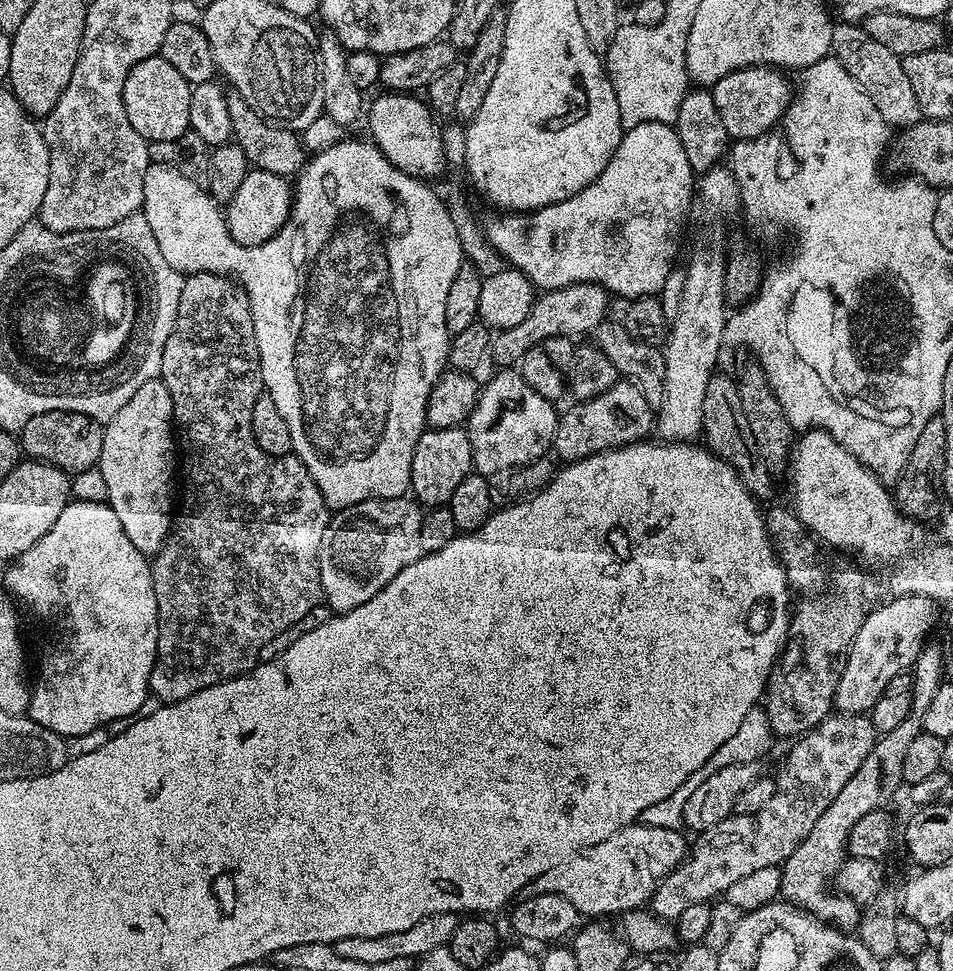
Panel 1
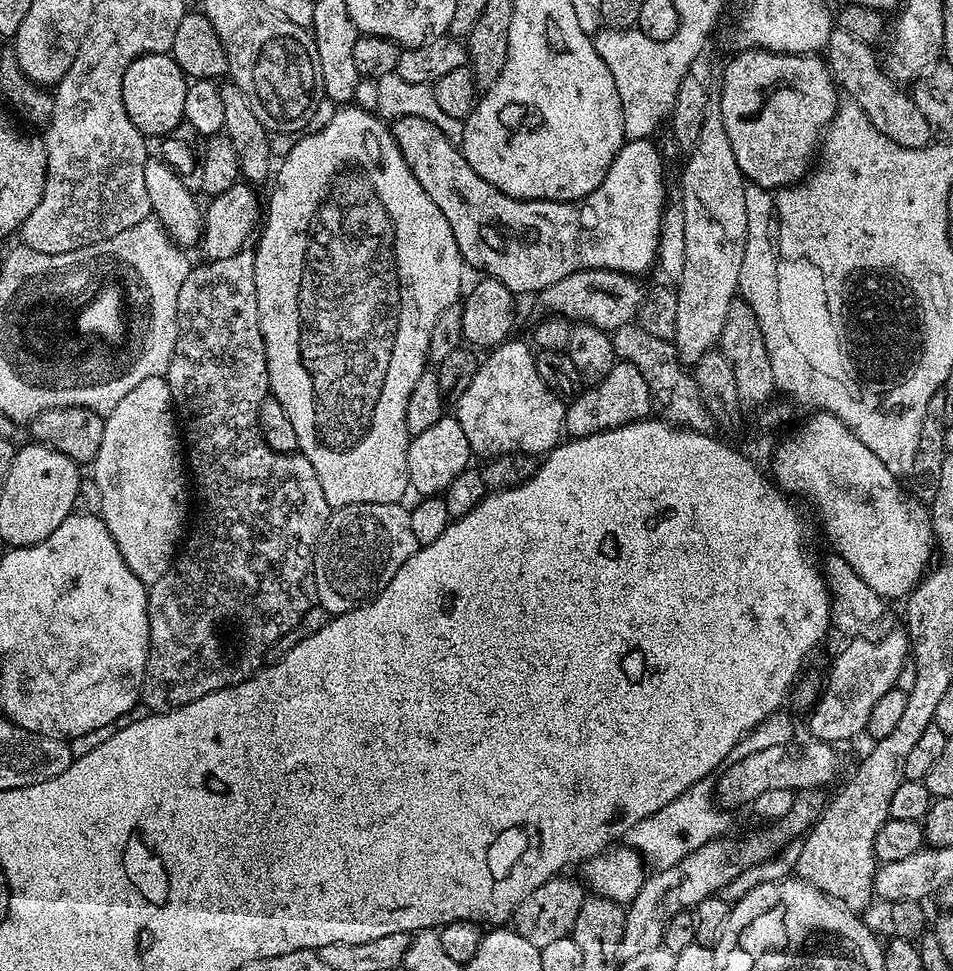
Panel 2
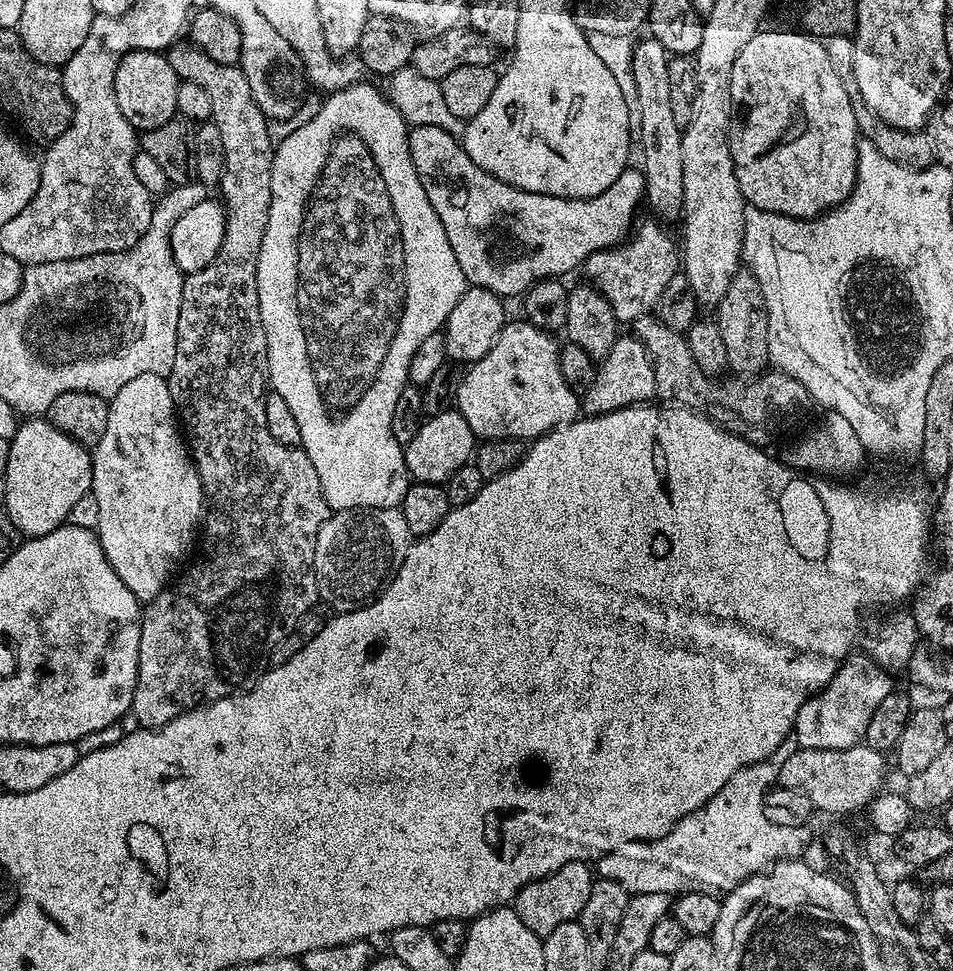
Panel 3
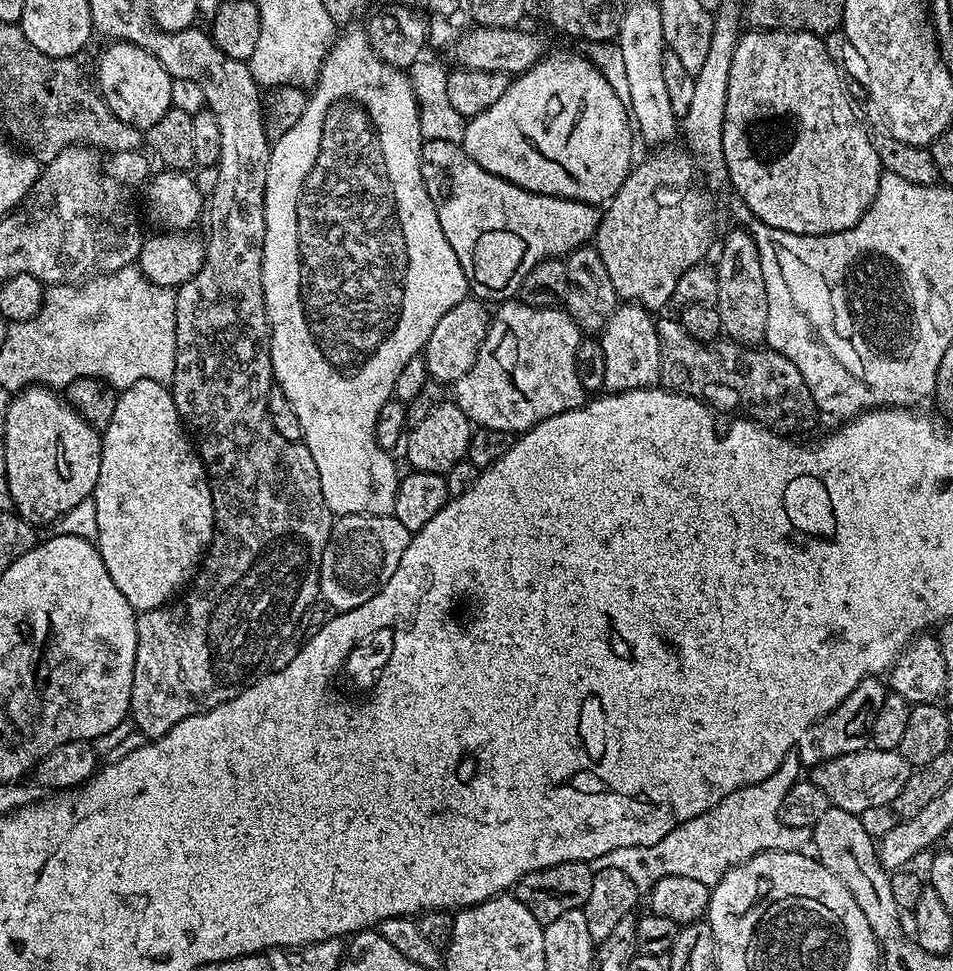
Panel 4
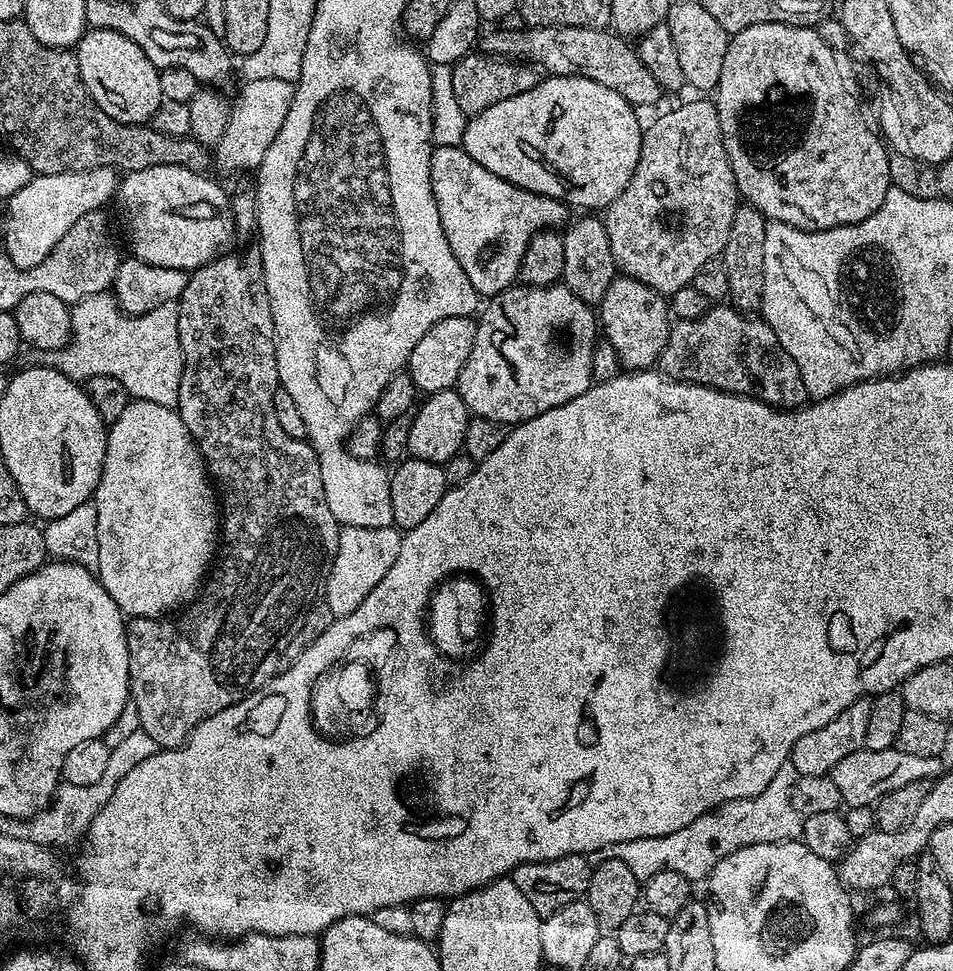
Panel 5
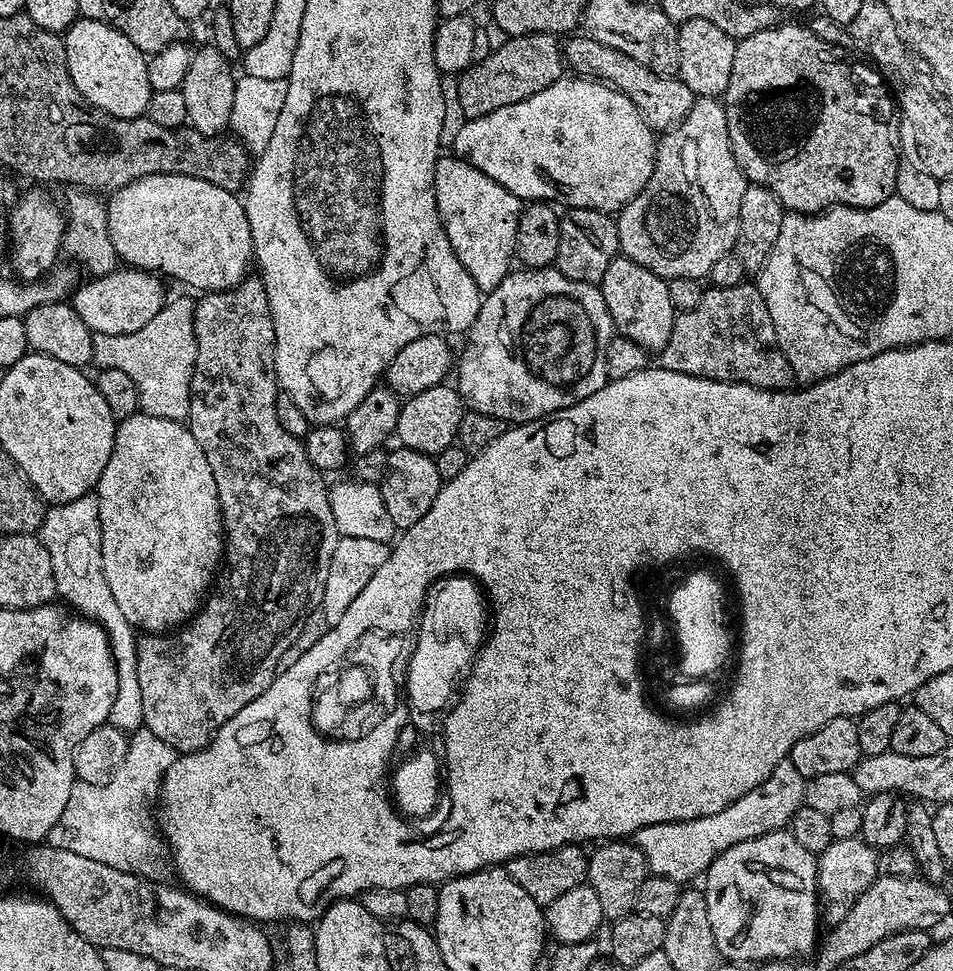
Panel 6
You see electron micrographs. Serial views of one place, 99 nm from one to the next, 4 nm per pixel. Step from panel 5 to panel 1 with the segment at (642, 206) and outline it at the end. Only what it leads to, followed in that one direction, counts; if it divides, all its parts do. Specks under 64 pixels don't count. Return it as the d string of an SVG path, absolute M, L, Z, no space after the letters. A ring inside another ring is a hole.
M571 284L537 295L534 306L530 314L526 314L524 321L518 322L518 326L501 328L493 335L490 360L500 364L496 366L516 366L519 365L522 354L526 354L526 350L543 345L546 338L587 337L609 315L608 300L610 301L609 293L605 292L600 284Z

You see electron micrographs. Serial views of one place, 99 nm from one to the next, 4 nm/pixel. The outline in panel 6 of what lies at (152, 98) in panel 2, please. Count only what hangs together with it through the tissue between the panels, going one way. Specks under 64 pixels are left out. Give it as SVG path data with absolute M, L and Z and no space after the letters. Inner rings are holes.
M77 18L63 37L70 78L74 78L74 86L91 104L120 120L132 120L147 113L153 93L150 78L146 78L148 60L126 34L97 20Z

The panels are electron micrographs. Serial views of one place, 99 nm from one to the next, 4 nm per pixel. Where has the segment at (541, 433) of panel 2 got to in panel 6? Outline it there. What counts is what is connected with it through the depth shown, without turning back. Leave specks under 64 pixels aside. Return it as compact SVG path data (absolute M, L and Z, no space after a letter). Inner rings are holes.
M520 266L509 271L508 276L502 278L500 285L481 299L478 318L474 318L474 322L469 326L466 335L463 337L463 340L465 339L464 349L461 352L459 349L458 352L458 363L454 368L454 387L459 392L465 405L478 414L490 414L512 426L525 424L531 420L540 420L543 416L549 416L563 408L572 408L578 402L582 402L582 398L590 398L590 394L602 390L602 386L609 381L606 374L604 347L612 340L613 335L614 329L610 318L610 310L603 298L598 295L597 285L574 282L574 278L566 278L566 274L562 274L554 266L547 268Z

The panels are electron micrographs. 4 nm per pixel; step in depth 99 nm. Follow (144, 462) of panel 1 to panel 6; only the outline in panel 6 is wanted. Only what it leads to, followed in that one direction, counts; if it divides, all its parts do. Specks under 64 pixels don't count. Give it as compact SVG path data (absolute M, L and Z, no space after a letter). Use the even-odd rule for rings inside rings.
M139 410L130 418L119 421L116 425L114 450L110 454L110 462L106 462L106 470L102 470L102 478L95 486L94 495L98 498L98 514L102 530L102 570L106 574L107 584L110 585L110 594L114 594L114 602L118 602L118 610L122 610L126 622L130 622L133 628L144 634L164 634L177 626L189 623L200 611L201 604L213 587L214 577L222 564L226 541L224 520L220 516L220 499L214 486L214 474L210 474L210 462L206 462L206 454L202 454L202 446L198 446L187 423L168 418L154 418Z

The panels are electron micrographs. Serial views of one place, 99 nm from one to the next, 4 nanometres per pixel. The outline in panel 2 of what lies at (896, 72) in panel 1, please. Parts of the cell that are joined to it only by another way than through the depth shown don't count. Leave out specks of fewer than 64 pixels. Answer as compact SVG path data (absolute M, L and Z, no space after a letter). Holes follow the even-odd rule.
M833 27L826 49L826 63L832 79L843 91L844 88L848 91L847 99L858 105L874 127L890 138L890 142L907 148L927 148L934 140L930 122L922 118L911 95L900 89L903 87L888 75L872 51L873 45L854 38L854 34L846 34L846 30Z

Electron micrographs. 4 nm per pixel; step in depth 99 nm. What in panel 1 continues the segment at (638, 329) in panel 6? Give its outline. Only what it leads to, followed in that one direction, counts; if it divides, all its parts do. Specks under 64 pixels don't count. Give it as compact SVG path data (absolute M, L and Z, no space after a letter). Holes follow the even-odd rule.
M620 378L617 379L614 386L610 386L610 390L606 390L606 394L598 394L598 398L590 398L589 400L576 400L565 412L561 411L559 413L556 422L556 433L552 439L552 448L554 452L557 452L555 455L561 461L585 460L599 452L608 452L612 448L622 448L626 444L643 441L647 437L644 435L647 432L651 433L653 428L653 405L646 402L646 398L642 394L642 390L638 390L638 386L634 386L629 380Z

